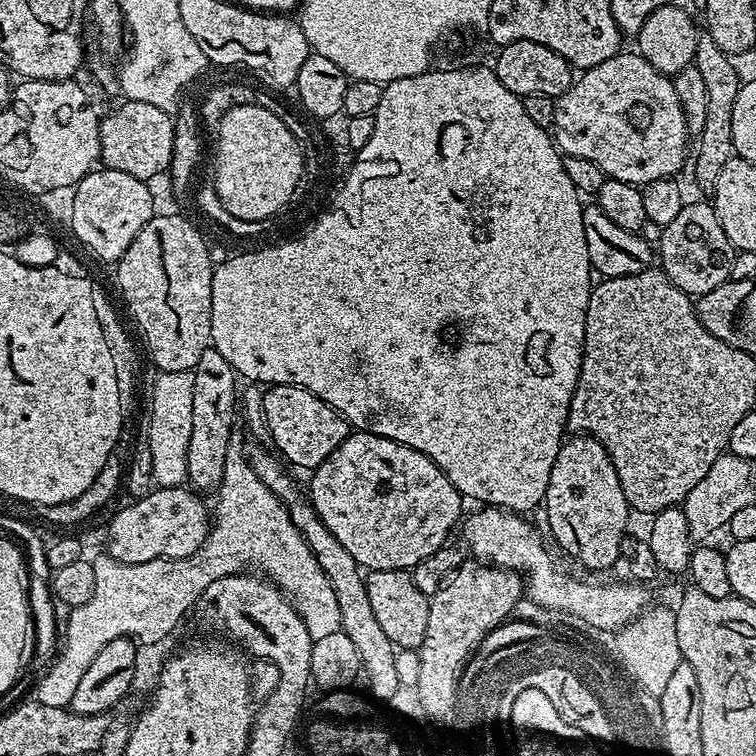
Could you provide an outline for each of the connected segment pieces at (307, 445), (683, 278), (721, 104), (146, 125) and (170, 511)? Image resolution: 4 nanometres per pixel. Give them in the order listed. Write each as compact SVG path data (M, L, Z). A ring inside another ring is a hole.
M293 384L271 385L264 392L264 412L268 435L271 442L276 443L275 451L289 465L297 464L300 468L308 468L307 470L315 470L322 461L328 460L330 454L334 454L334 450L338 450L338 446L342 446L342 442L350 434L350 425L344 417L339 416L326 402L322 402L322 398L310 394L310 390Z
M685 203L684 208L678 210L678 218L663 225L661 232L664 233L660 236L660 248L658 244L658 264L678 290L699 298L729 280L737 249L733 248L730 238L726 238L726 230L722 230L722 222L718 222L711 203Z
M704 34L696 41L696 59L694 66L702 73L702 78L706 81L706 95L708 105L706 106L706 122L702 125L702 130L698 133L697 142L694 144L694 159L691 161L692 172L696 175L696 184L704 190L711 188L718 182L722 169L726 162L734 155L734 133L733 115L734 98L738 98L738 90L742 83L742 76L736 73L733 57L727 56L714 42Z
M125 99L117 112L105 115L100 122L100 160L103 167L122 170L122 174L134 174L134 178L152 182L155 176L163 177L171 164L171 151L174 141L173 117L150 106L149 103Z
M156 486L153 489L153 492L146 493L141 500L126 505L108 524L106 552L120 563L150 562L151 559L184 559L198 551L207 540L210 529L210 508L196 497L199 495L195 491L184 486L174 488Z

